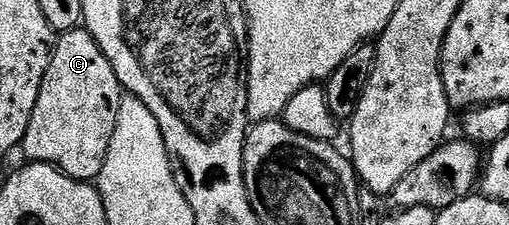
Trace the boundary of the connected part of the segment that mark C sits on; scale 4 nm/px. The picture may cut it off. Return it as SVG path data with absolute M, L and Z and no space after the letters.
M84 28L65 31L52 47L48 72L40 84L40 96L22 141L21 153L26 153L30 162L46 162L77 182L93 183L100 168L104 168L108 144L112 144L112 132L116 132L116 120L123 97L120 80L116 72L112 72L112 64L108 64L94 37Z

